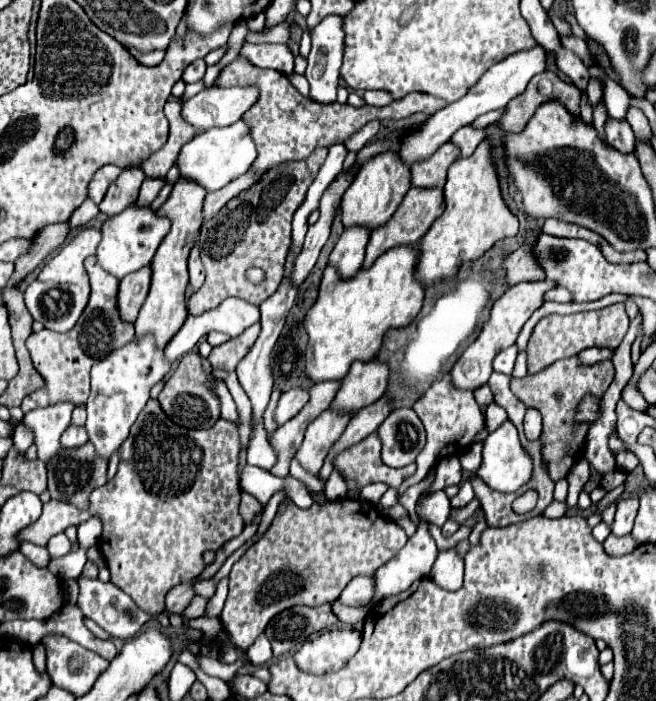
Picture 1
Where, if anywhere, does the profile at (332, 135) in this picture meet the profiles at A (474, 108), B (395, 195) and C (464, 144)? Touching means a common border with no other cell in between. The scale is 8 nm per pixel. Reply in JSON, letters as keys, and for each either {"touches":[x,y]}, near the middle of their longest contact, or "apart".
{"A":{"touches":[437,110]},"B":"apart","C":"apart"}

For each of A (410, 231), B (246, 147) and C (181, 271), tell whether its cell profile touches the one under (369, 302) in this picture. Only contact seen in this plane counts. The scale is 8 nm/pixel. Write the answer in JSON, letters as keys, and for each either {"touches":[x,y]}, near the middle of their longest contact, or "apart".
{"A":{"touches":[386,251]},"B":"apart","C":"apart"}

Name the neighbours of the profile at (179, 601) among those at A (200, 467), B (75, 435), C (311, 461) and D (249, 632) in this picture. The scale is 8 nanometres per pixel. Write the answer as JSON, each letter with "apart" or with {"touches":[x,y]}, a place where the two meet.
{"A":{"touches":[172,587]},"B":"apart","C":"apart","D":"apart"}

